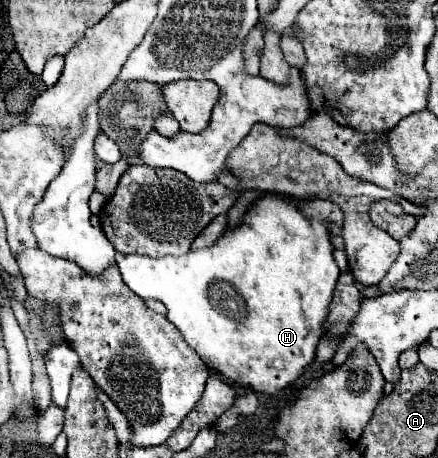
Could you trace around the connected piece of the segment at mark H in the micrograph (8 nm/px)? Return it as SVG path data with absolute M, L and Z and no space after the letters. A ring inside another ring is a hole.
M265 194L265 196L259 196L253 206L245 212L243 220L239 226L235 228L227 228L223 232L223 236L211 246L211 248L203 248L203 250L195 250L195 252L187 252L179 258L175 256L163 256L163 258L147 258L147 256L127 256L127 254L121 254L117 252L117 266L121 270L121 276L123 276L123 282L135 292L139 294L141 298L157 298L161 300L165 306L167 306L167 320L173 322L179 332L183 334L183 338L187 340L187 344L213 368L217 370L221 376L225 376L227 380L231 382L237 382L241 386L251 386L253 390L257 392L265 392L265 394L275 394L279 390L283 390L287 384L291 384L293 380L297 380L303 372L303 368L315 358L315 348L317 348L317 342L323 334L323 328L321 324L325 322L327 314L329 314L329 304L331 304L331 298L333 298L333 290L335 290L335 284L337 284L337 278L339 278L339 268L335 266L335 258L333 258L333 244L329 240L329 224L335 222L337 225L343 225L343 212L339 210L337 204L331 204L327 200L305 200L301 202L305 206L295 206L295 200L289 200L289 198L281 198L281 196L271 196L271 194Z

